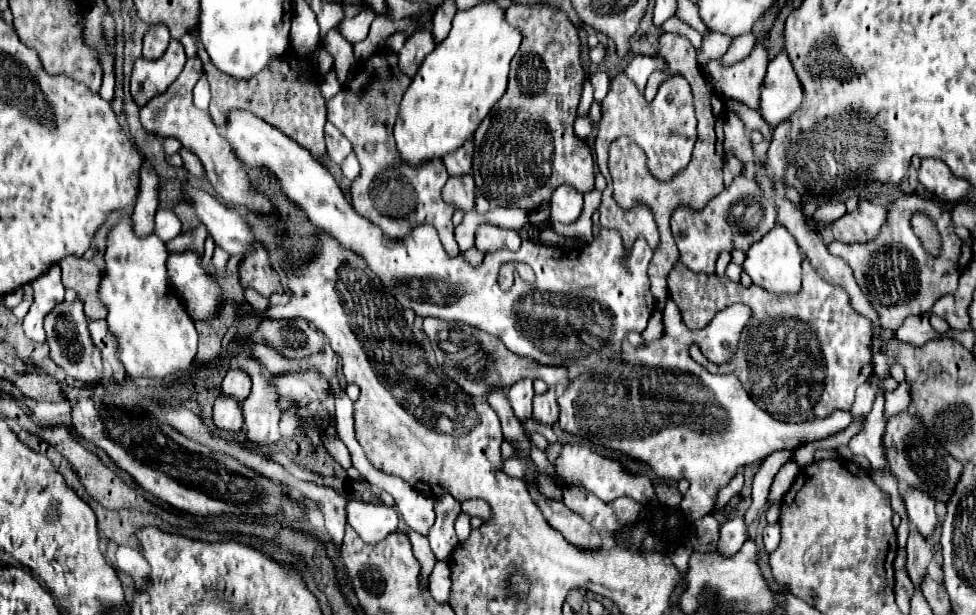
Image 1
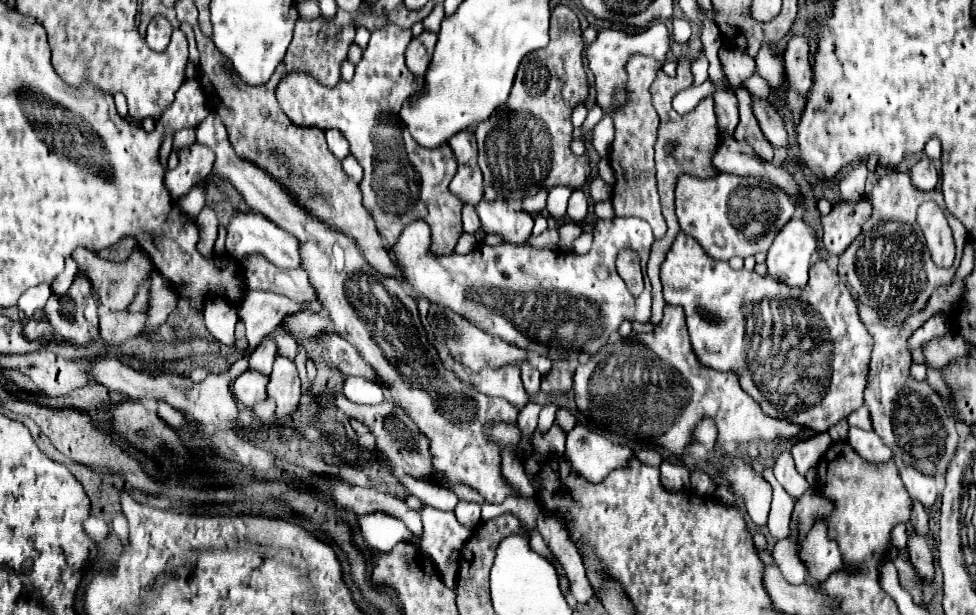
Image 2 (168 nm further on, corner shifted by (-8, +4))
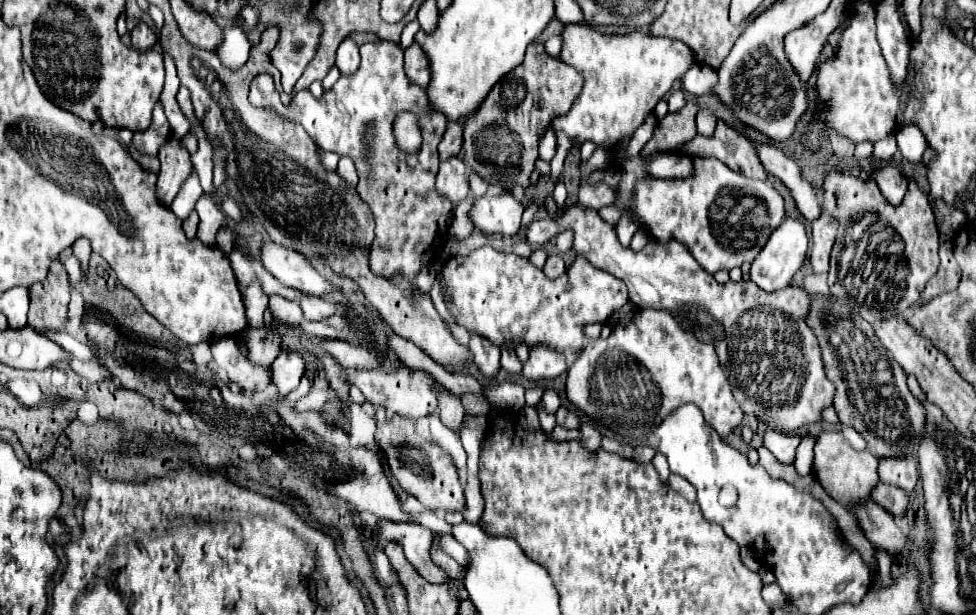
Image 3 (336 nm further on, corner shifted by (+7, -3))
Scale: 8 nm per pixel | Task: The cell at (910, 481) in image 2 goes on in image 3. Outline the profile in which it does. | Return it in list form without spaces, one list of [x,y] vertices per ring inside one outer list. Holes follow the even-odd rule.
[[[881,457],[879,459],[879,479],[885,483],[893,483],[905,491],[913,491],[919,479],[917,457]]]

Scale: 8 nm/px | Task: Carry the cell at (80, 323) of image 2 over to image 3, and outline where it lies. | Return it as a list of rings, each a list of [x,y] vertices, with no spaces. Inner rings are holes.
[[[55,259],[49,267],[47,279],[33,283],[29,287],[29,325],[33,329],[53,327],[63,329],[69,315],[69,279],[67,271],[59,259]]]

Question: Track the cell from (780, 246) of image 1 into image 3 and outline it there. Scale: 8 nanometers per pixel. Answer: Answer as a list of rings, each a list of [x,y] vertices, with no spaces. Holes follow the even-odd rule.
[[[785,219],[769,237],[767,245],[763,247],[763,251],[757,255],[757,259],[751,265],[751,281],[757,283],[763,291],[777,291],[777,289],[785,289],[795,271],[803,265],[805,257],[807,257],[807,231],[803,227],[803,223],[799,219]]]

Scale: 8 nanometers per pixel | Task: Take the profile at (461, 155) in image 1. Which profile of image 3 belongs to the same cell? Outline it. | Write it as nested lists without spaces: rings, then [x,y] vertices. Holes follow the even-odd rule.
[[[449,123],[447,131],[439,143],[439,159],[445,161],[449,157],[455,157],[463,147],[463,129],[459,123]]]

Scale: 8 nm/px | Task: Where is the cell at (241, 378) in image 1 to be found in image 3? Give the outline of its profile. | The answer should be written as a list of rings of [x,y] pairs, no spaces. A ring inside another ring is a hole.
[[[249,327],[247,331],[247,341],[245,345],[249,347],[249,359],[261,365],[271,365],[273,359],[281,351],[281,335],[277,329],[253,329]]]

